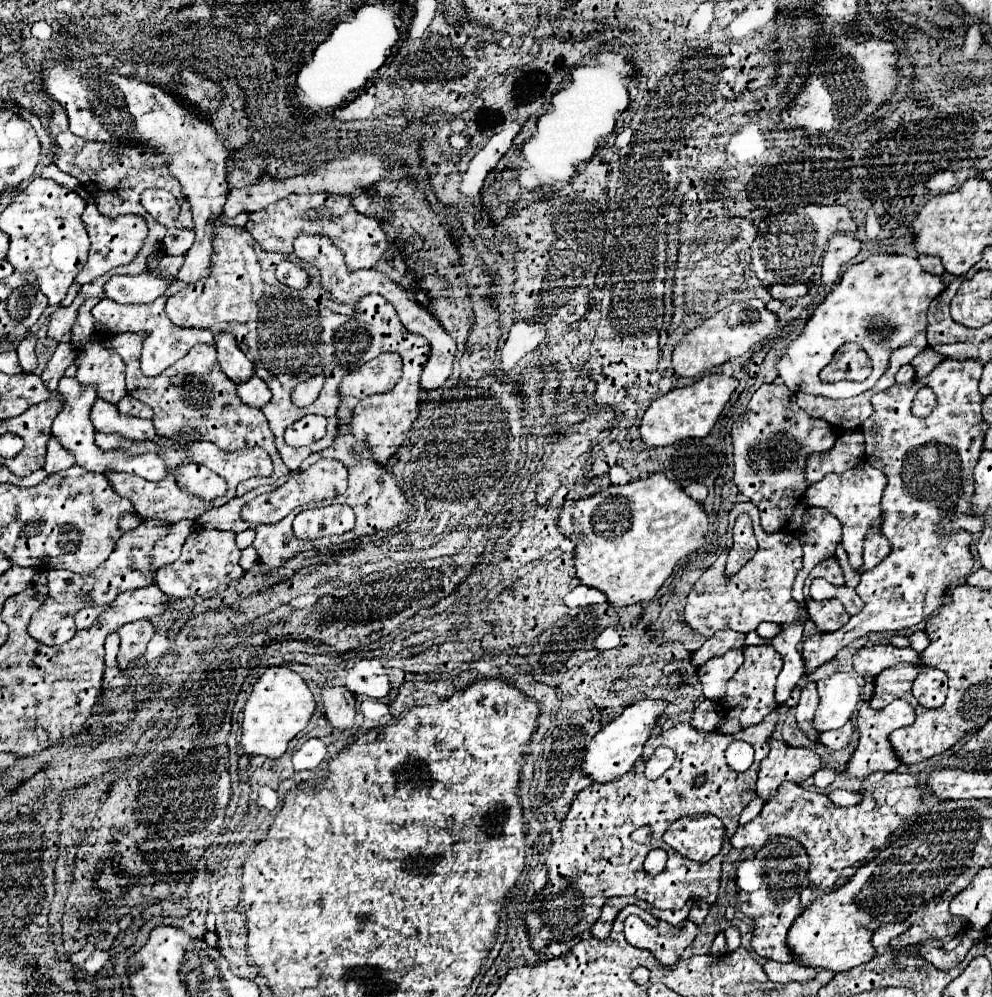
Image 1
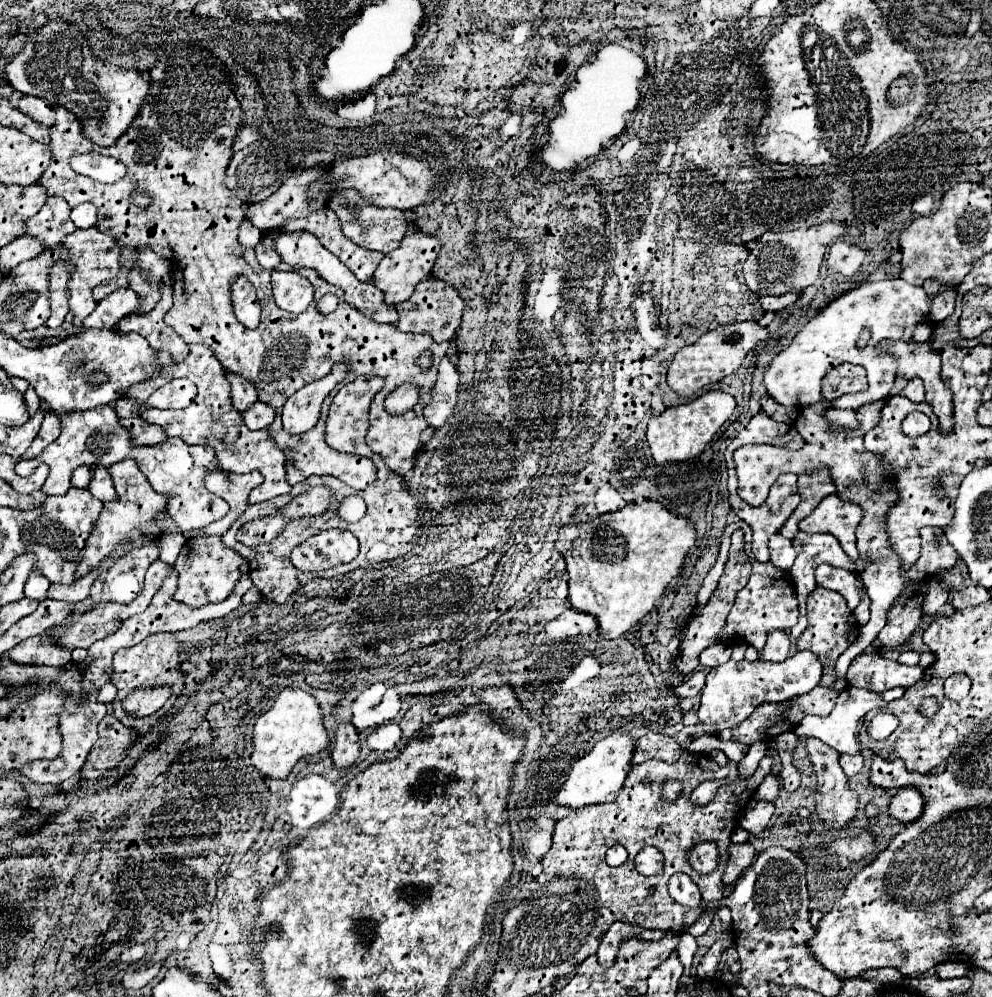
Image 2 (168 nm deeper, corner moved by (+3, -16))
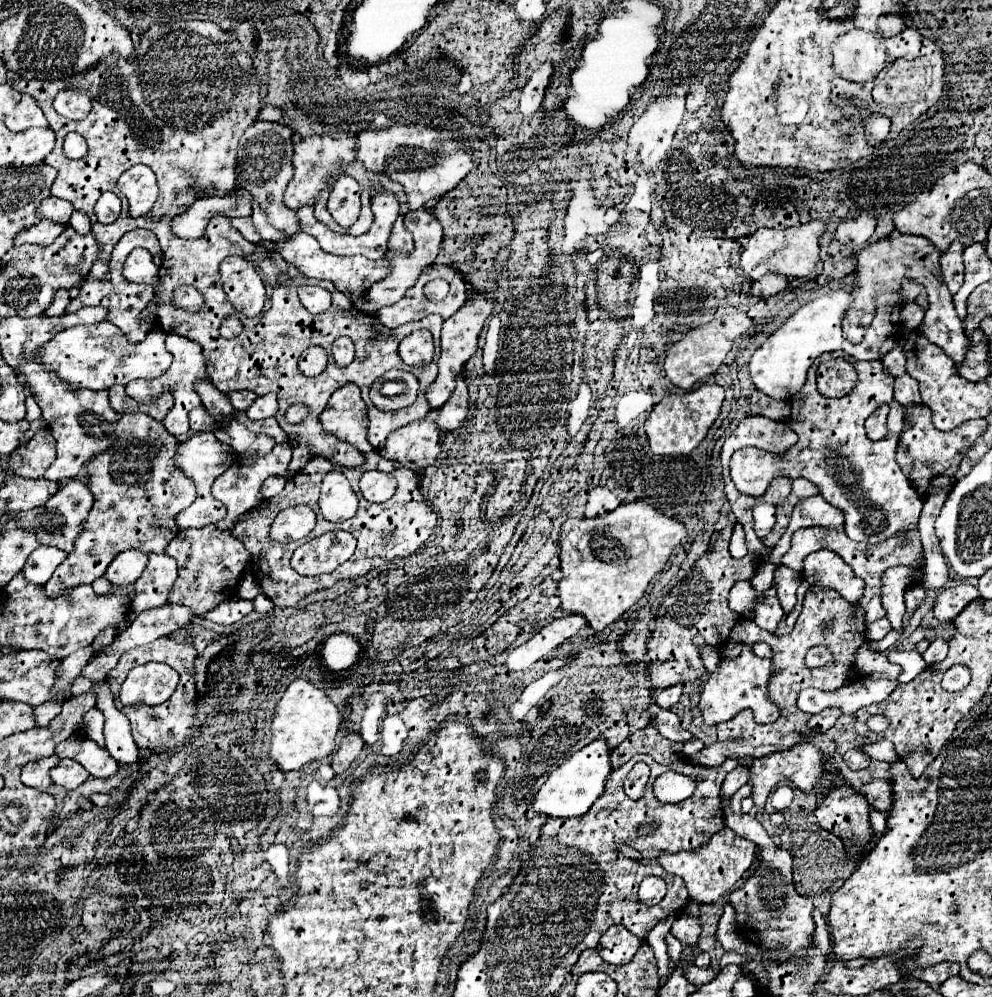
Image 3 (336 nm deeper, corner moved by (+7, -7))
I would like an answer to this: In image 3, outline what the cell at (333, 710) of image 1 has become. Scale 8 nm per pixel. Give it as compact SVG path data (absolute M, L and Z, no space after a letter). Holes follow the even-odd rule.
M349 733L341 739L339 743L339 749L333 753L333 761L331 761L331 767L335 771L335 775L345 775L347 769L351 767L351 763L361 755L361 749L365 747L361 735L357 733Z

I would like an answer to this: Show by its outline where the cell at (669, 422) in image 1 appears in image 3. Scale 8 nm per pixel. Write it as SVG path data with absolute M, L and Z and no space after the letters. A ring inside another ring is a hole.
M701 385L685 395L667 395L651 411L645 421L645 433L649 447L657 455L689 455L707 435L713 421L719 417L721 403L725 399L725 389L719 385Z

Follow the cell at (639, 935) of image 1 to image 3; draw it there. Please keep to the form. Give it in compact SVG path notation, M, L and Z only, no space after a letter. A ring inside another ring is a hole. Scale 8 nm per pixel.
M671 933L665 935L665 943L669 947L669 957L671 957L671 969L675 967L675 961L681 957L681 951L683 951L683 945L679 939L675 939Z

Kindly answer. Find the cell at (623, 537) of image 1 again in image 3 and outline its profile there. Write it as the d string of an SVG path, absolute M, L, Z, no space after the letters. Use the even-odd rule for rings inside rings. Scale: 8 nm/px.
M645 501L619 505L615 511L595 519L567 519L559 535L559 547L561 547L559 559L561 559L563 579L559 581L557 597L561 599L561 611L567 615L573 613L583 615L595 631L603 631L607 625L619 619L627 609L631 609L643 597L649 581L663 569L673 549L681 543L685 535L687 531L683 523L661 515Z

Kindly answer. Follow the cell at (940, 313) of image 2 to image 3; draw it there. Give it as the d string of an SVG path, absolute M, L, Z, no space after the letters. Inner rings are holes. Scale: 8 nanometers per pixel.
M955 239L955 243L951 243L947 253L941 253L941 273L943 273L943 279L945 279L951 293L957 293L963 283L963 257L961 257L961 253L963 253L963 243L959 243L959 239Z

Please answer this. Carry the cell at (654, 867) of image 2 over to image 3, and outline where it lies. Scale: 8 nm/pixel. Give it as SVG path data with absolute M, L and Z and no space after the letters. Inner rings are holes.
M723 827L703 847L697 847L695 851L673 853L673 855L663 853L657 861L665 867L665 871L683 877L691 901L705 905L705 903L715 903L719 897L723 897L725 893L729 893L735 887L735 883L751 867L755 851L757 851L755 843L735 835L729 827Z

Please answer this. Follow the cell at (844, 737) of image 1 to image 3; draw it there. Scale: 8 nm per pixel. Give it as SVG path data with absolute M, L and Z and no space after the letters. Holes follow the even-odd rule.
M851 749L851 751L847 751L847 753L843 755L843 759L845 759L845 763L847 763L853 771L867 769L869 763L871 763L869 755L867 755L865 751L861 751L861 749Z

